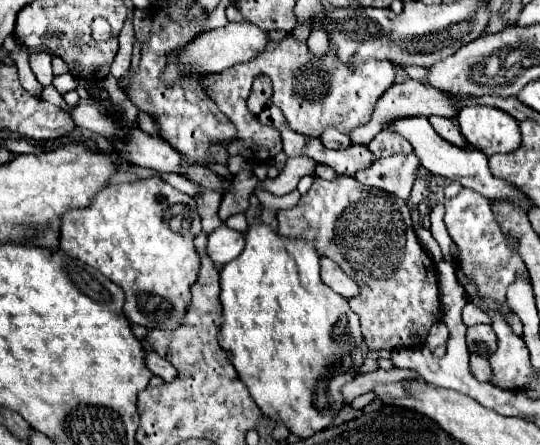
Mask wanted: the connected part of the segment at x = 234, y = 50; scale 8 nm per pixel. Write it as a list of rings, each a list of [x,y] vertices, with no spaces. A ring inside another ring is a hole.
[[[230,22],[224,28],[216,28],[210,30],[206,34],[200,34],[194,42],[190,42],[190,46],[186,46],[186,50],[182,50],[182,54],[178,54],[180,58],[174,58],[174,66],[170,66],[170,70],[166,70],[166,82],[174,82],[174,78],[178,78],[176,70],[182,70],[182,66],[190,66],[190,70],[202,70],[208,74],[218,74],[234,64],[240,62],[248,62],[252,58],[256,58],[266,44],[270,42],[270,36],[266,30],[258,28],[252,22]]]

